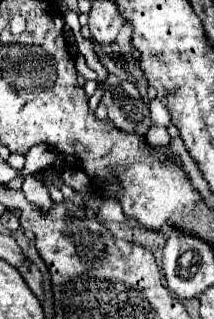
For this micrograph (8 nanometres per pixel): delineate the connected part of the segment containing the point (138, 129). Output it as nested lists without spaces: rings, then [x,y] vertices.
[[[110,74],[106,80],[106,94],[102,96],[102,104],[108,106],[108,120],[120,130],[130,134],[148,132],[152,122],[148,106],[134,84]]]

